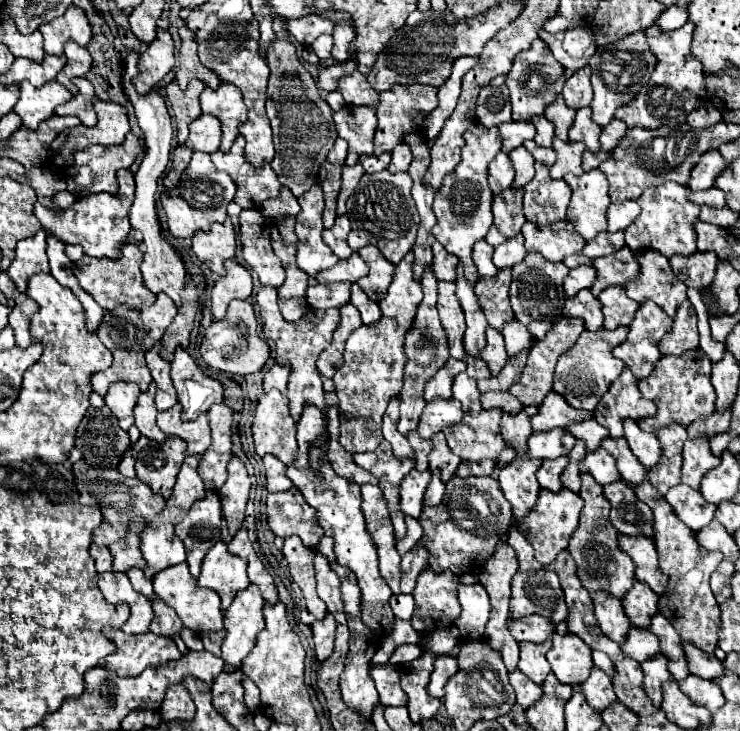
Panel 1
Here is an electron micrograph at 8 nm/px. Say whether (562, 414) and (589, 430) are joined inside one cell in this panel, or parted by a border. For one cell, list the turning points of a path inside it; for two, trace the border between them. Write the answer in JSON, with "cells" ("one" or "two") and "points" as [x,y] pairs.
{"cells":"two","points":[[567,429],[569,426],[572,426],[573,424],[584,422],[585,420],[594,417]]}

